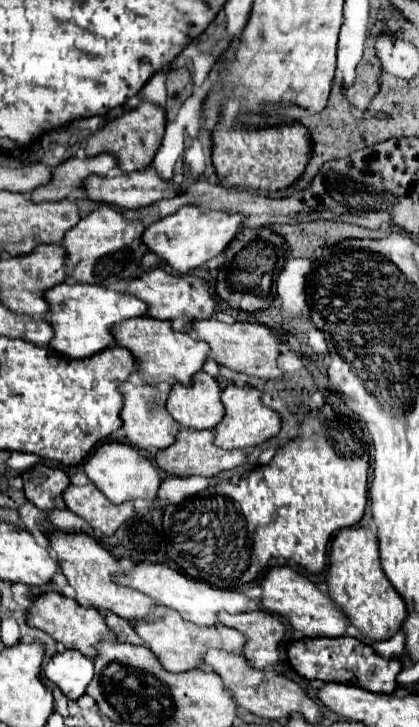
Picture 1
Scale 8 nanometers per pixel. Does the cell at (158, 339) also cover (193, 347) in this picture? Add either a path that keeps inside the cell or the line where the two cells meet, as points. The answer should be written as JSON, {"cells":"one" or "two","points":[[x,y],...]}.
{"cells":"one","points":[[190,354]]}

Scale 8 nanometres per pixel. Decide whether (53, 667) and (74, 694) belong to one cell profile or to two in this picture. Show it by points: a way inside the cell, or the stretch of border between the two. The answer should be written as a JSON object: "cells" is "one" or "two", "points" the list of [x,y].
{"cells":"one","points":[[76,689]]}

